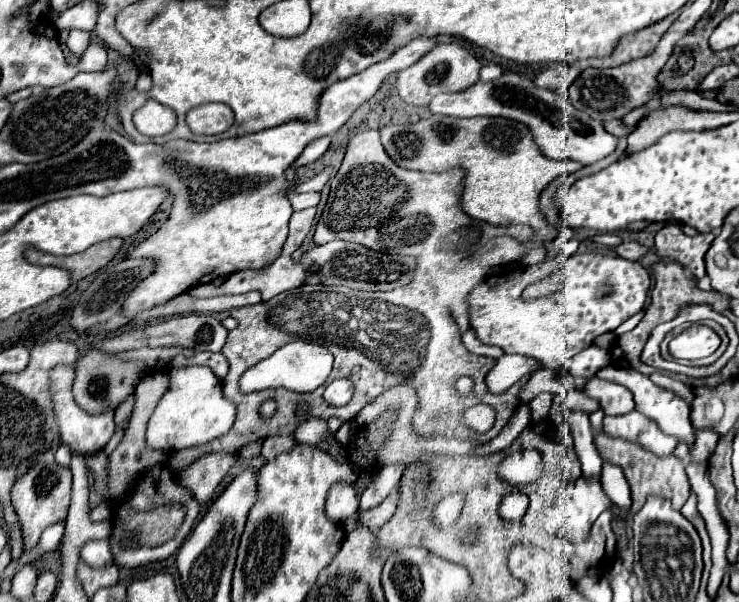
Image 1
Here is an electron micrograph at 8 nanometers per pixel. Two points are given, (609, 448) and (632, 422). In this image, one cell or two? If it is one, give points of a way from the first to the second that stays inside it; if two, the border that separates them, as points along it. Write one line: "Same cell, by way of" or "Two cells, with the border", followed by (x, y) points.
Two cells, with the border (602, 432), (605, 432), (612, 438), (621, 438), (638, 443), (640, 446), (647, 448), (647, 451), (652, 451), (658, 456), (674, 454)

